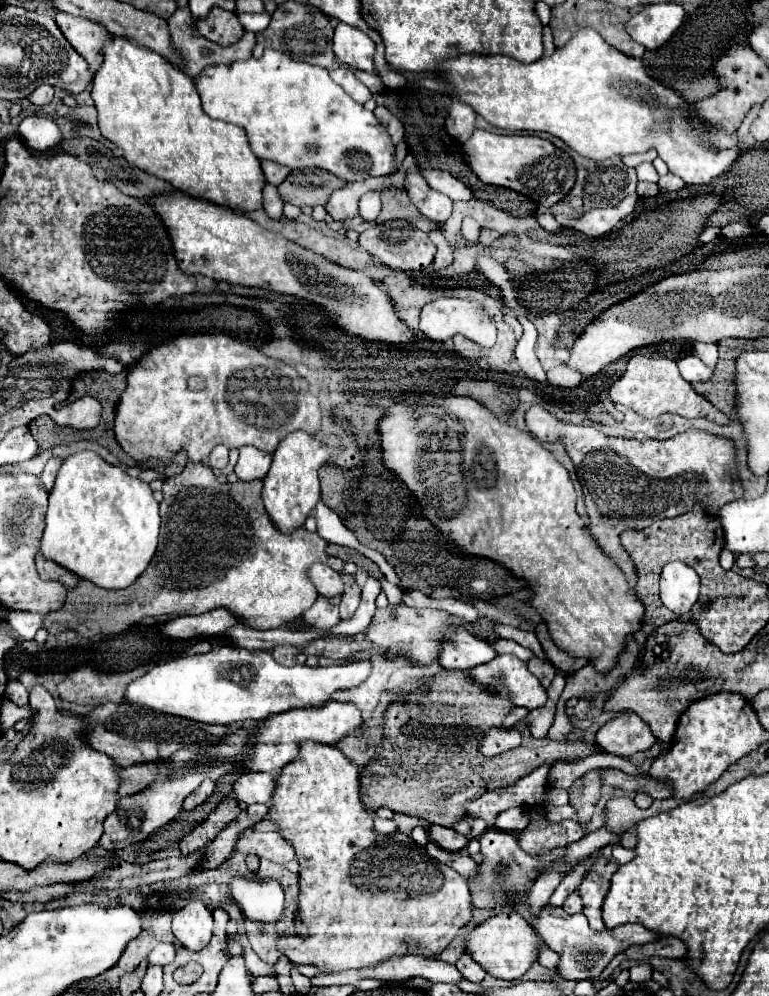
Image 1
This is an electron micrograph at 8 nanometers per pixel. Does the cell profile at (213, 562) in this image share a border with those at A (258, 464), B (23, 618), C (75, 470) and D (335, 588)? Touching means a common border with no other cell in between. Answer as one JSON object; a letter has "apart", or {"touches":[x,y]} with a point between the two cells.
{"A":{"touches":[250,480]},"B":{"touches":[44,619]},"C":{"touches":[146,567]},"D":{"touches":[312,579]}}

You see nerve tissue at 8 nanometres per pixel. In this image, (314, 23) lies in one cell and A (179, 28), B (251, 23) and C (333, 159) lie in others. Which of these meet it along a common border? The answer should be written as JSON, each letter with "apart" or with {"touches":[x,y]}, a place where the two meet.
{"A":{"touches":[254,45]},"B":{"touches":[267,26]},"C":{"touches":[291,57]}}

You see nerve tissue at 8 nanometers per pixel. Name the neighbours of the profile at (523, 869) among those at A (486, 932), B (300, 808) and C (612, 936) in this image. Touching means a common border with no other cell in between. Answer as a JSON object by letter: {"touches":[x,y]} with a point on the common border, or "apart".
{"A":{"touches":[503,909]},"B":{"touches":[471,893]},"C":{"touches":[513,897]}}

